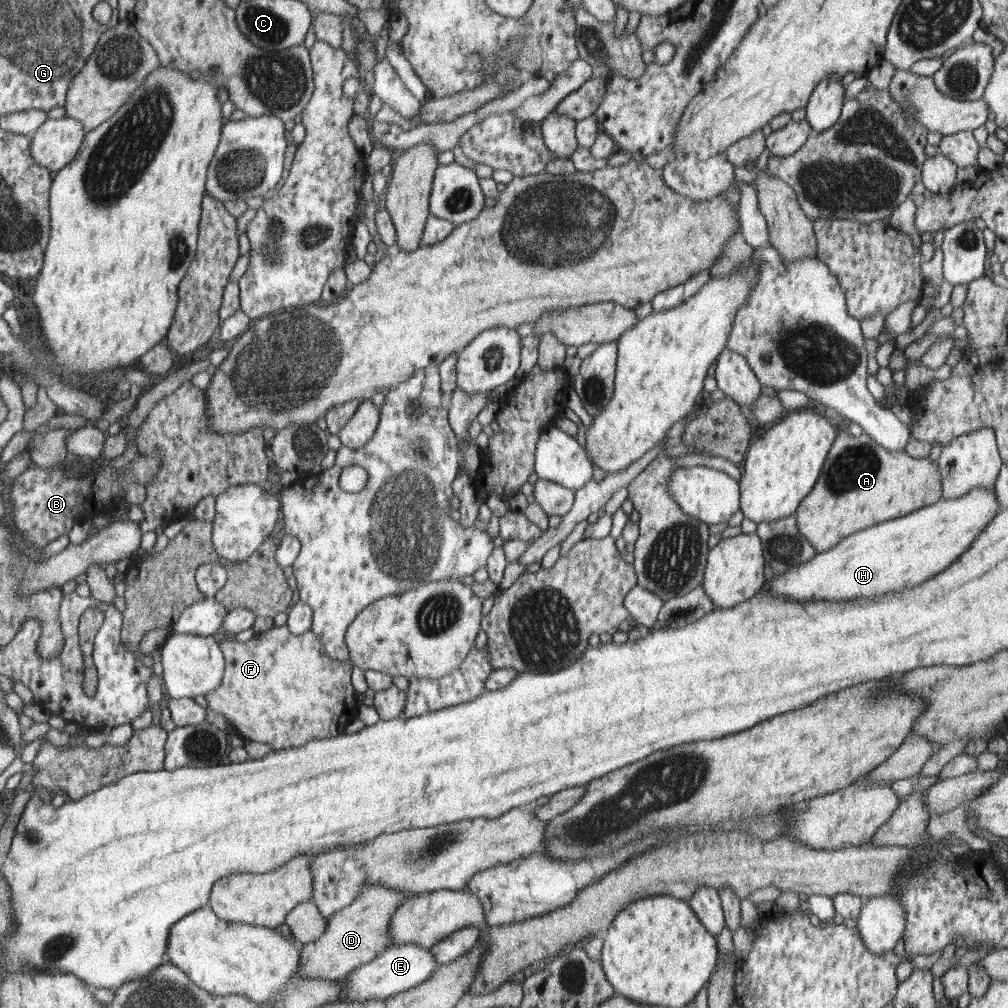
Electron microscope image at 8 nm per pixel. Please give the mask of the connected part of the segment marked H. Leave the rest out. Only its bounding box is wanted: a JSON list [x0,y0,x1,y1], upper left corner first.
[764,487,999,601]

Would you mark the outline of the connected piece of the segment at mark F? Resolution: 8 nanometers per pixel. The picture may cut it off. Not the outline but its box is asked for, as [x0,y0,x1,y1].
[205,626,356,751]

